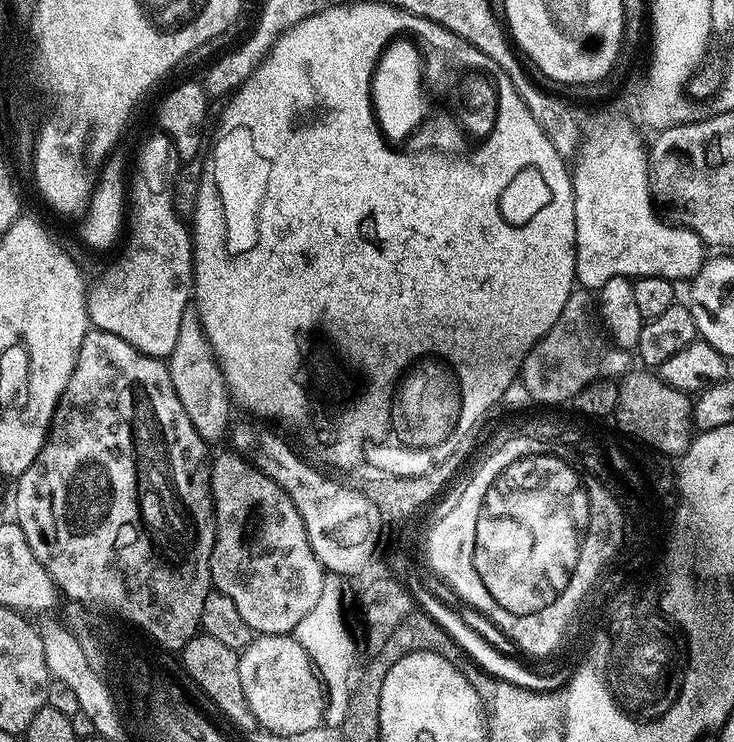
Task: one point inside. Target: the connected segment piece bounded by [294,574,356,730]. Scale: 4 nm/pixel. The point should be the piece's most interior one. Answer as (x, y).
(324, 634)

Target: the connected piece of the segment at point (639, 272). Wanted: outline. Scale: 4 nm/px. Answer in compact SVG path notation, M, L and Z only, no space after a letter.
M624 116L594 121L583 133L574 153L575 160L576 165L573 163L570 171L576 219L576 284L589 290L600 290L615 276L661 276L673 282L691 281L704 265L706 245L689 228L656 217L654 188L650 180L648 184L648 156L640 149L640 136L635 126Z

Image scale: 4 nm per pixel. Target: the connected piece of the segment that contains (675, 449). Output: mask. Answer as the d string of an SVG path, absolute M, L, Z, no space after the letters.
M629 371L619 381L620 397L616 403L614 420L620 423L621 433L652 440L652 443L658 445L660 453L672 458L679 457L687 452L694 439L693 401L689 393L679 392L661 380L655 371L640 371L644 372Z

